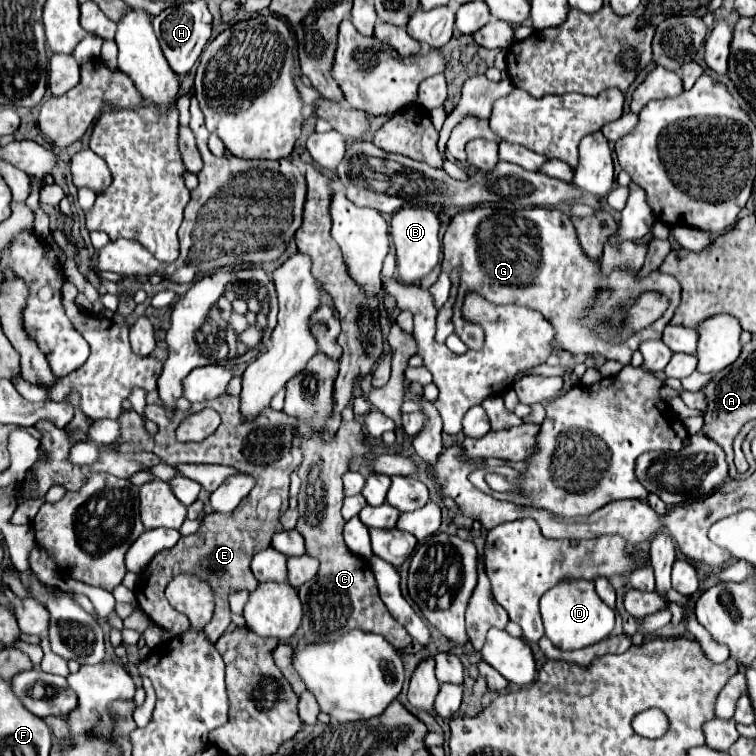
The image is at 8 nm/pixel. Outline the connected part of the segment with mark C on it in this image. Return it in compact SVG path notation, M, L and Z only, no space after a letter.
M358 421L342 423L340 431L336 433L336 439L332 439L332 443L324 443L324 445L326 447L320 447L320 443L304 443L304 463L300 463L300 467L298 467L302 487L300 487L300 493L298 493L298 513L300 513L300 517L298 517L298 523L296 523L296 531L306 539L306 553L320 561L318 575L298 589L298 597L304 605L304 619L302 619L304 639L308 643L310 641L328 641L328 639L338 639L346 631L360 629L360 631L368 631L368 633L378 633L390 645L394 645L396 649L404 649L412 643L412 637L388 613L386 605L378 597L378 589L376 589L374 575L370 571L370 563L366 559L358 557L358 555L352 555L348 551L344 539L342 539L342 527L346 523L342 513L340 513L342 499L344 499L342 475L348 471L348 463L354 455L358 455L358 457L368 455L368 445L364 443L364 435L362 435L362 425Z

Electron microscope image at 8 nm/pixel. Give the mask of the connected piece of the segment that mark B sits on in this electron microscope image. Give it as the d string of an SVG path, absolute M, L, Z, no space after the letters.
M404 207L394 213L390 223L390 235L396 249L398 263L398 281L402 285L418 285L438 263L442 253L442 243L438 237L440 219L428 207Z

